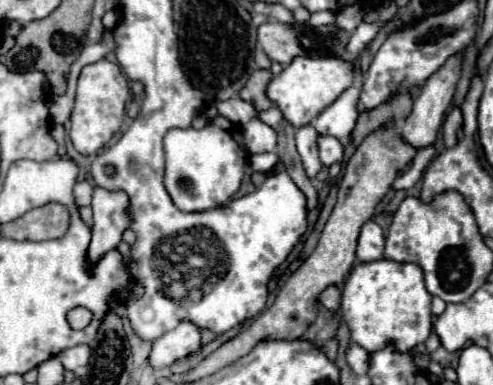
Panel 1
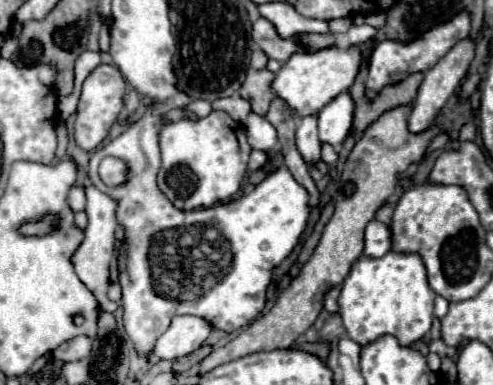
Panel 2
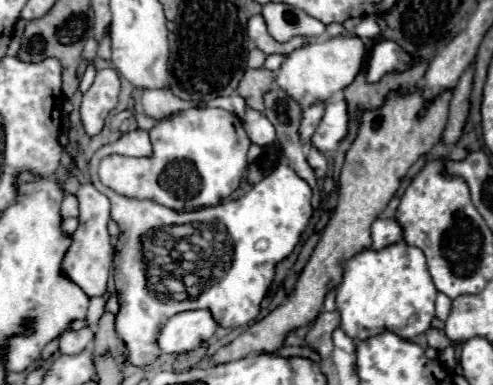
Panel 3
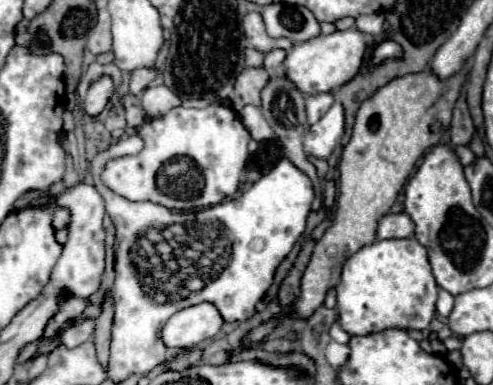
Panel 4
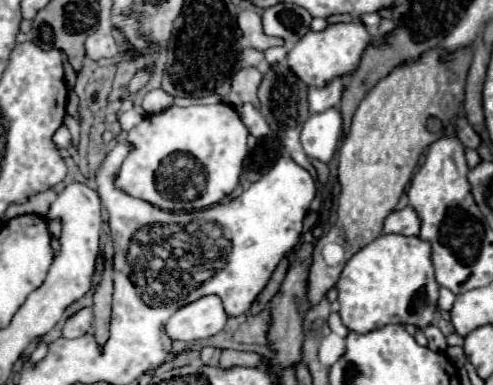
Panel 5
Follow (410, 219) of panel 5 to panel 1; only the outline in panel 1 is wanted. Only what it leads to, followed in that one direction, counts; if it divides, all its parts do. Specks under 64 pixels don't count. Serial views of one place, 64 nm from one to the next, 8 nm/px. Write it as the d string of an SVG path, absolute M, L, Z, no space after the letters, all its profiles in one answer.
M366 222L358 236L356 246L356 260L358 262L374 262L382 258L384 252L384 232L376 222Z

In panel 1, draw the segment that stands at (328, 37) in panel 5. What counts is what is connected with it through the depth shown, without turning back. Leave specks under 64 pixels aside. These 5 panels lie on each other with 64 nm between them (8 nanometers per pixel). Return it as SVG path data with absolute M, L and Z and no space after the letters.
M296 58L292 64L288 64L282 74L274 76L268 84L268 98L280 108L282 116L294 126L302 128L310 124L320 112L324 112L348 86L354 82L352 64L340 58Z

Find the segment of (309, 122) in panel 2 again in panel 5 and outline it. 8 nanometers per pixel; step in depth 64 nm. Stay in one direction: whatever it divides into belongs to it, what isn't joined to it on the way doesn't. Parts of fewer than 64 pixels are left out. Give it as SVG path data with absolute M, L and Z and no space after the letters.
M344 78L332 80L332 84L326 84L324 88L312 88L308 92L310 114L320 114L320 112L332 108L334 104L340 104L342 90L344 90Z

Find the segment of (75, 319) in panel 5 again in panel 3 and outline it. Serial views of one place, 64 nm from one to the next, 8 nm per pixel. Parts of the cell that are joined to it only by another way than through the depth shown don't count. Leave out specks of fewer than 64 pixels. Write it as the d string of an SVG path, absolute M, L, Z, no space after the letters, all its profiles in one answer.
M88 326L80 328L76 332L66 332L60 338L58 352L60 354L68 354L68 356L76 356L76 354L80 354L82 350L86 350L92 344L92 338L94 338L94 332Z

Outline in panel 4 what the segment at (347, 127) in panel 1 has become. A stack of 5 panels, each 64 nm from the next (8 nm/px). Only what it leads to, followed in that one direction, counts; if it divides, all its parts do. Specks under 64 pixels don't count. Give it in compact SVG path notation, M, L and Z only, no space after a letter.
M334 102L330 110L304 134L304 150L318 158L328 158L338 140L344 134L344 108L340 102Z

